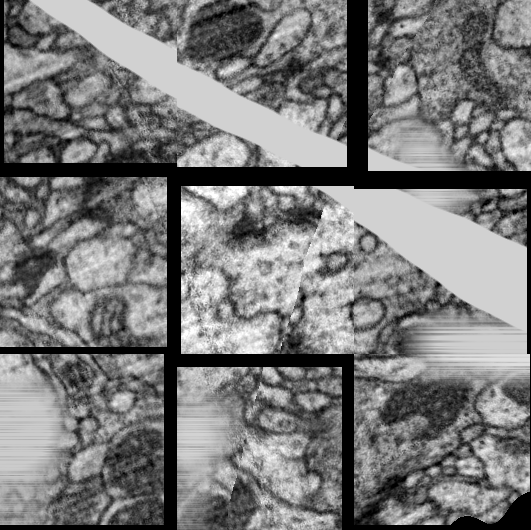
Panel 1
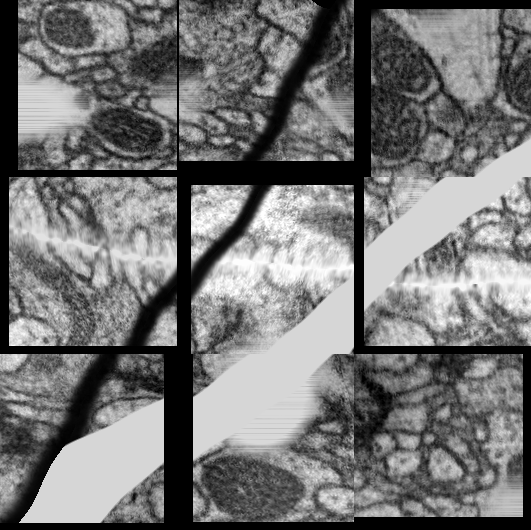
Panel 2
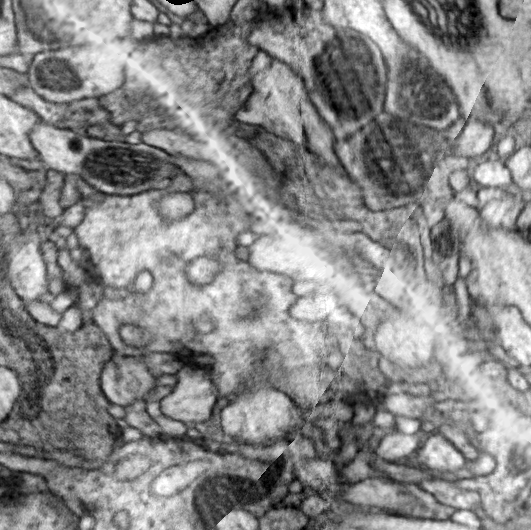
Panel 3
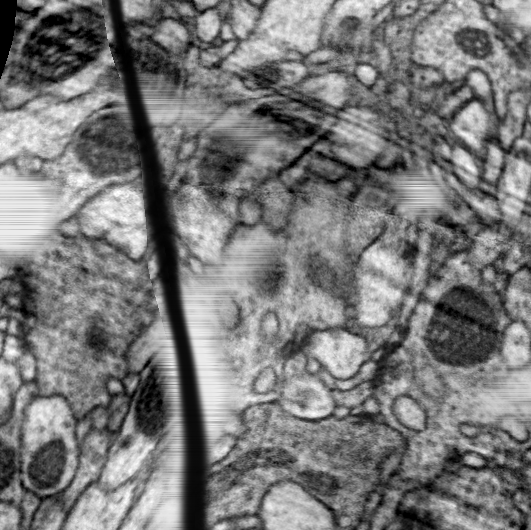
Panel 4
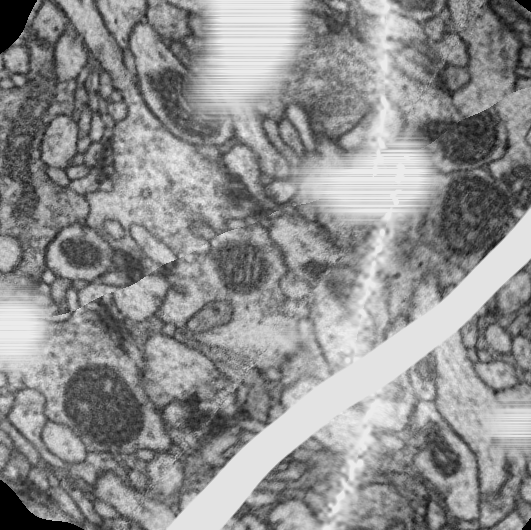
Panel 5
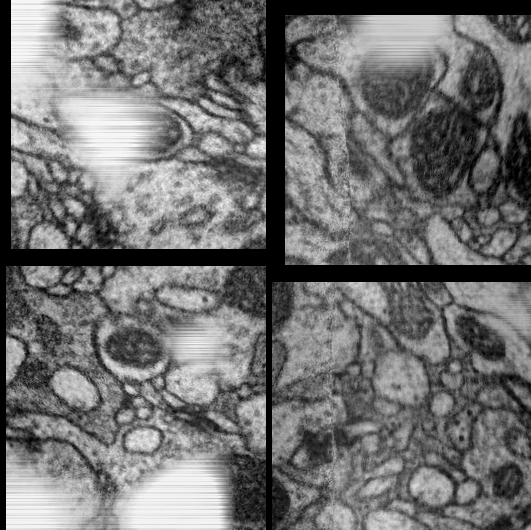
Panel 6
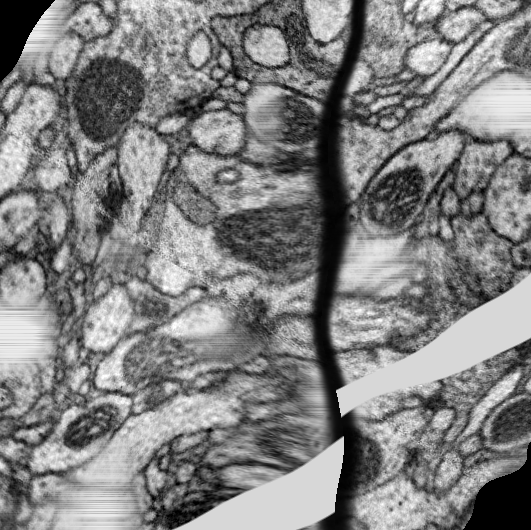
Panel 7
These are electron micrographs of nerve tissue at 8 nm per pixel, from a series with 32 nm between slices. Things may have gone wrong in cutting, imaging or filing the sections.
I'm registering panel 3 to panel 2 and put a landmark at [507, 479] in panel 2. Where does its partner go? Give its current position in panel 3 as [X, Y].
[507, 465]

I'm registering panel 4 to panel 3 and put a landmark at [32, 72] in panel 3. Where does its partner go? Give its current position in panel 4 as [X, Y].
[41, 492]

